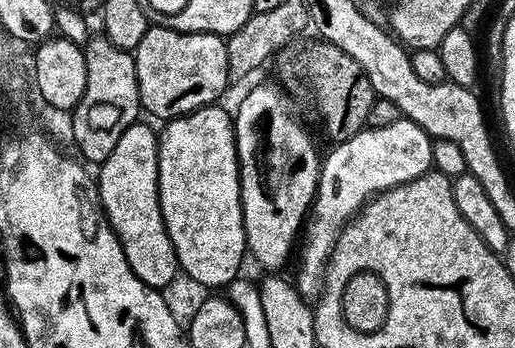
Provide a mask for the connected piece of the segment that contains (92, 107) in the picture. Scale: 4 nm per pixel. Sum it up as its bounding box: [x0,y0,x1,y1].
[71,35,142,163]

